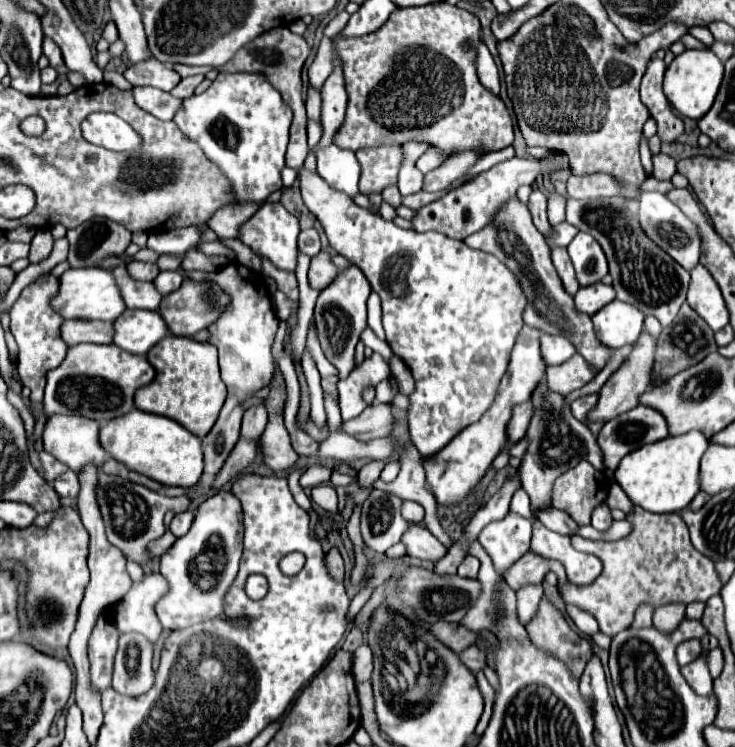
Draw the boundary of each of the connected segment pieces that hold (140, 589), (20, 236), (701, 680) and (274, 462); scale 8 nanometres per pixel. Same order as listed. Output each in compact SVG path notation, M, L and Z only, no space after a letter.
M158 572L144 574L140 582L132 582L126 596L114 602L108 612L108 616L114 618L118 634L140 632L154 646L162 634L162 626L154 614L154 604L166 592L166 580Z
M20 226L20 228L14 228L14 230L6 232L4 236L6 236L8 240L16 240L16 242L30 242L30 238L34 238L34 232L36 232L36 228Z
M706 652L694 660L692 664L684 666L682 668L682 674L686 678L686 682L690 684L690 688L698 694L698 696L704 696L704 698L710 698L710 672L708 672L708 666L706 666L706 660L704 660Z
M274 412L268 418L268 426L260 436L264 464L274 472L282 474L294 468L298 462L298 454L290 444L290 434L284 426L284 412Z

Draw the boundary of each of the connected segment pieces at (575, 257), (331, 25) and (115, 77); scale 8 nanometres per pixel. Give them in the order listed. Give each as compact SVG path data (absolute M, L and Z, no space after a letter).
M578 232L568 244L568 254L580 286L592 286L608 274L608 262L600 244L586 232Z
M344 10L344 12L338 12L330 22L328 22L328 26L324 28L324 36L328 36L328 38L332 38L332 36L336 36L344 26L346 26L346 22L348 22L348 18L350 18L350 14Z
M103 69L104 82L112 84L121 90L131 89L131 84L124 78L124 76L116 71L108 71Z

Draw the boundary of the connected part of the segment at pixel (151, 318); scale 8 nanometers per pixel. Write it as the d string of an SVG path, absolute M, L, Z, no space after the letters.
M126 310L114 322L114 344L134 354L146 354L170 334L164 318L152 310Z

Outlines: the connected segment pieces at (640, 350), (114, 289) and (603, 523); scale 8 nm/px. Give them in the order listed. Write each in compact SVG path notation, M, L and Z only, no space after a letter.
M642 332L640 338L636 340L630 356L622 362L622 366L608 378L608 382L602 386L600 390L600 402L598 406L590 412L590 418L596 422L608 422L612 418L616 418L618 414L622 414L624 410L630 410L634 406L638 406L638 396L650 388L652 384L652 366L654 366L654 354L656 354L656 346L658 346L658 338L650 336L648 332Z
M70 268L60 276L60 292L52 300L56 312L60 312L66 320L82 318L82 320L110 320L114 322L124 310L122 294L118 294L118 284L114 282L114 274L104 268Z
M606 504L598 506L594 512L592 512L592 526L596 530L606 530L612 522L612 516L610 516L610 508Z

